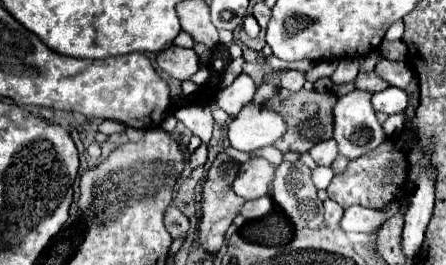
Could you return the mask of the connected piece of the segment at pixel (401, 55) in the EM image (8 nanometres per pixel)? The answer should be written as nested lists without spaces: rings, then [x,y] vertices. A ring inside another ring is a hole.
[[[384,40],[378,50],[390,60],[406,60],[406,46],[402,44],[402,40],[394,40],[394,42]]]

